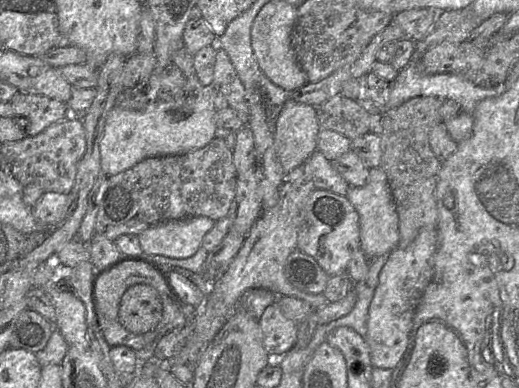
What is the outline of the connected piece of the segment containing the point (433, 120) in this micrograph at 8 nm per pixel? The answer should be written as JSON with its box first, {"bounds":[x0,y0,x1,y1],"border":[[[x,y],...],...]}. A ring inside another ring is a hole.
{"bounds":[380,96,460,248],"border":[[[420,96],[382,112],[380,168],[386,174],[398,214],[399,248],[410,245],[421,228],[437,226],[435,189],[441,163],[430,147],[429,134],[434,126],[445,122],[460,111],[460,106],[453,100]]]}

